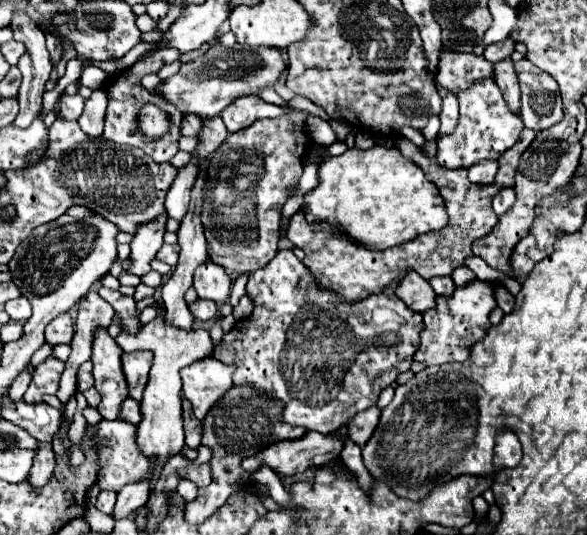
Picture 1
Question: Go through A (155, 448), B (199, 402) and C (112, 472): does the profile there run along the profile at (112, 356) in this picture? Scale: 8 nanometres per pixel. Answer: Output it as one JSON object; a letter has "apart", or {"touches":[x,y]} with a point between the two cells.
{"A":{"touches":[118,345]},"B":"apart","C":{"touches":[109,419]}}

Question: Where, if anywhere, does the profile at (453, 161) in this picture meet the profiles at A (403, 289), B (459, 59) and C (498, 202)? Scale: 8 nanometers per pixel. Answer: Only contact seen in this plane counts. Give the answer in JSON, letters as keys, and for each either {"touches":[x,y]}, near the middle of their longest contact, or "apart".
{"A":"apart","B":{"touches":[473,84]},"C":"apart"}

